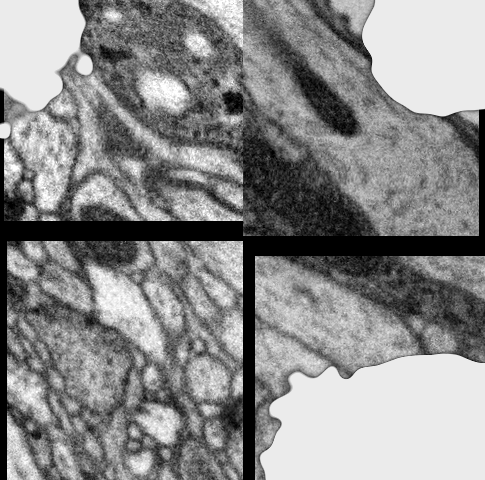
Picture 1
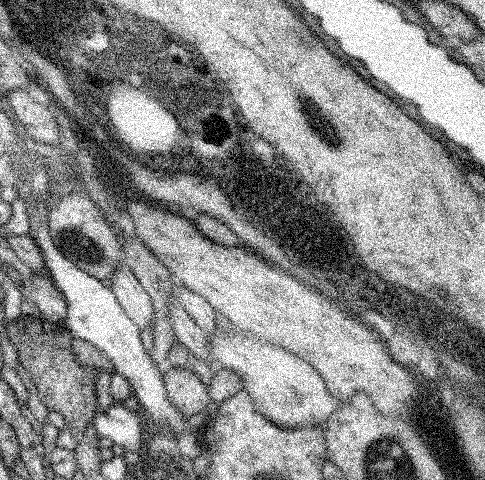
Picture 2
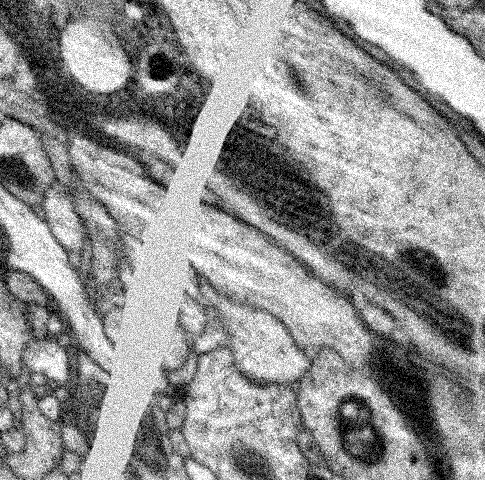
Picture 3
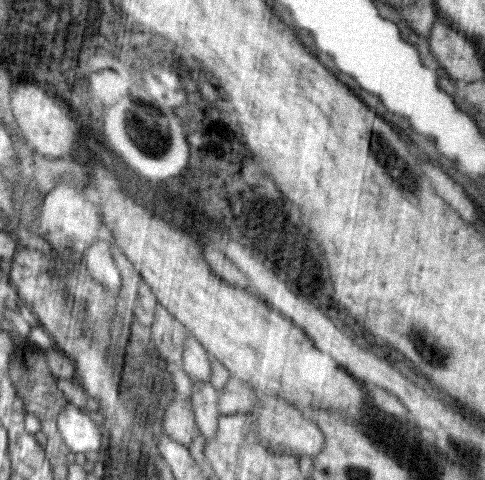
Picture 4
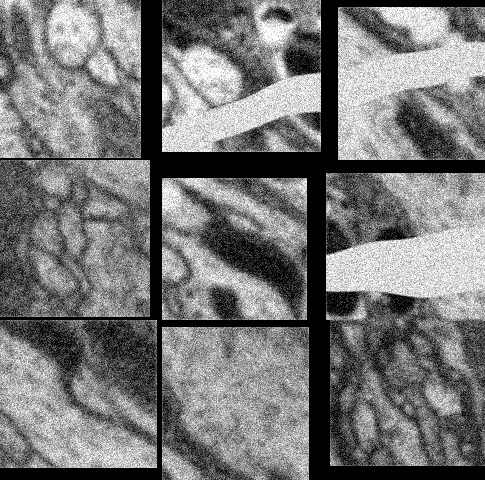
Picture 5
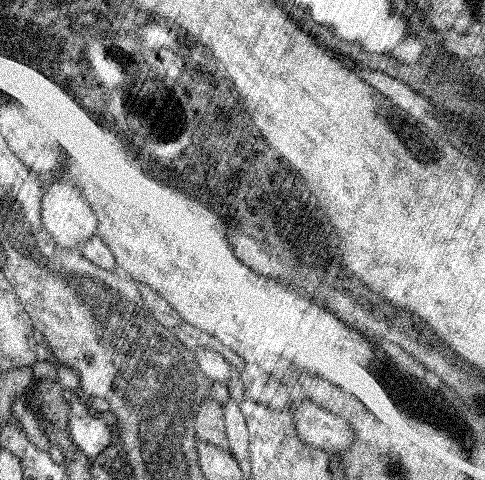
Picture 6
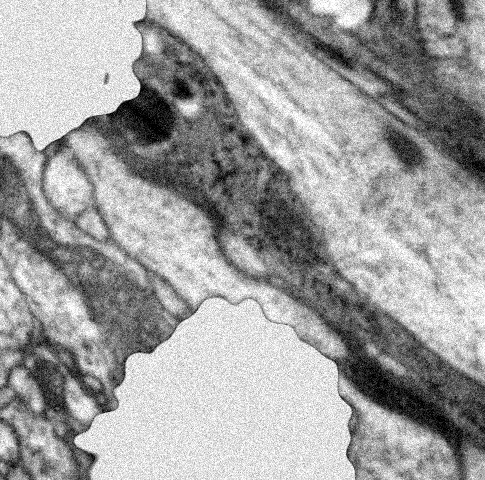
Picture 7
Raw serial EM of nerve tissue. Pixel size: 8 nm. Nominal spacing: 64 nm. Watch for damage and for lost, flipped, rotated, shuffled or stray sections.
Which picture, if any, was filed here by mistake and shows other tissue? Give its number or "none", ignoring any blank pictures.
none

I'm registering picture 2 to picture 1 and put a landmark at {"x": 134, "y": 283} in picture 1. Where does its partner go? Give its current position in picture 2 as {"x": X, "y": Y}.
{"x": 109, "y": 291}

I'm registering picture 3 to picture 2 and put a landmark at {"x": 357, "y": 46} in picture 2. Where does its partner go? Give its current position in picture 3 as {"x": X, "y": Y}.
{"x": 341, "y": 5}

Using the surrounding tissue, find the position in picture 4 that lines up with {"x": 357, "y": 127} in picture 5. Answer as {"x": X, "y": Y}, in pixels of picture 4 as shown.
{"x": 325, "y": 152}

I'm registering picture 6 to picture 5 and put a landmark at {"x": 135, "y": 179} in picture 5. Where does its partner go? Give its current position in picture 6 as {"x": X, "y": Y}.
{"x": 290, "y": 356}

